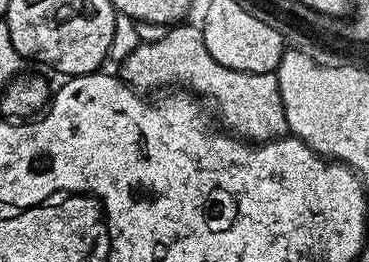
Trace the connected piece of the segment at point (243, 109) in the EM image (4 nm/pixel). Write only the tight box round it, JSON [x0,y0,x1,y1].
[120,21,287,144]

